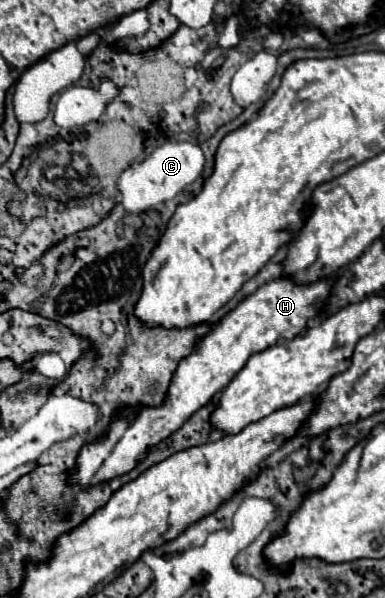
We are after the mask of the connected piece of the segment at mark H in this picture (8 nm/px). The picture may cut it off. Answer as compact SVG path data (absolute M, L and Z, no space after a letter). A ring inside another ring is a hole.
M275 279L243 303L231 309L221 321L197 343L191 355L181 359L167 389L167 397L159 407L119 407L109 421L105 435L93 443L85 443L75 459L75 469L67 473L67 481L79 487L91 487L129 473L147 457L147 451L175 433L197 409L205 407L233 377L243 369L247 359L279 341L291 341L307 329L307 321L315 319L319 307L331 293L331 281L321 279L311 285L295 285L289 279Z

